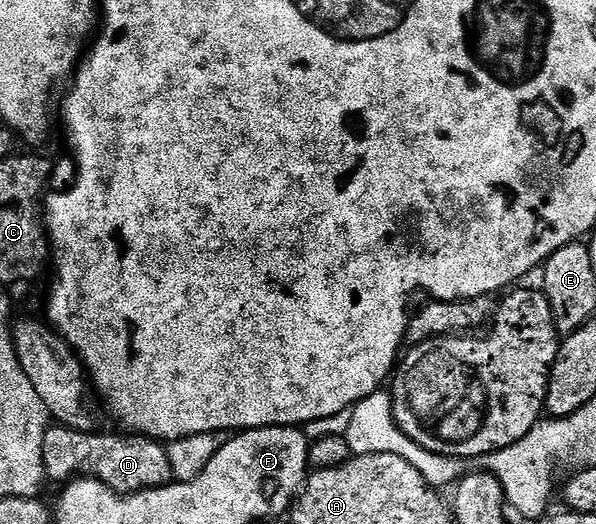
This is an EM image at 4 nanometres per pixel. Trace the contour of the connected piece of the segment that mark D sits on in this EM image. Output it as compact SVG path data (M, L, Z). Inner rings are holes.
M55 423L43 433L41 464L46 480L66 482L72 475L86 475L105 483L114 493L140 493L143 489L159 489L172 484L170 463L164 446L146 437L131 435L114 437L111 433L67 429ZM70 473L75 473L71 474ZM68 476L68 477L67 477ZM67 477L67 478L66 478Z

